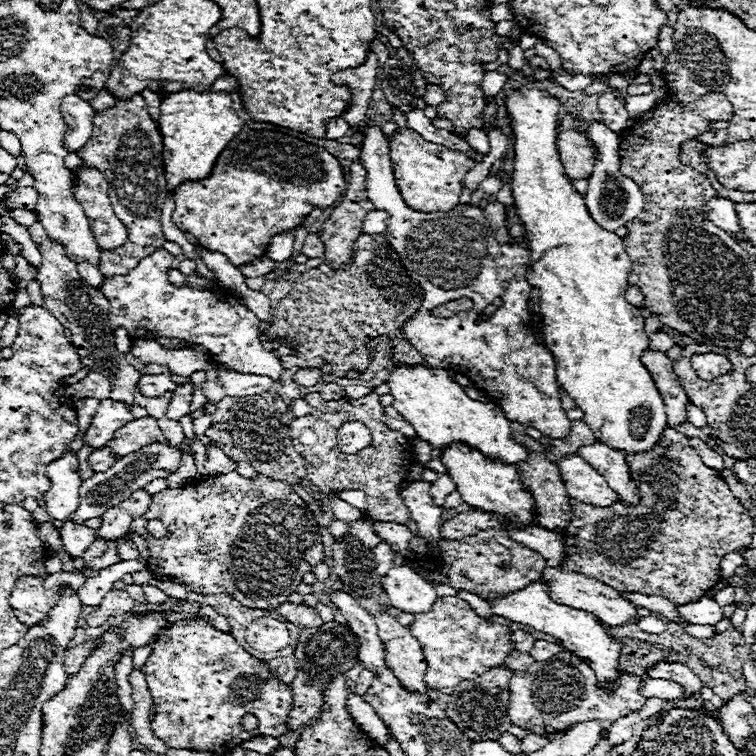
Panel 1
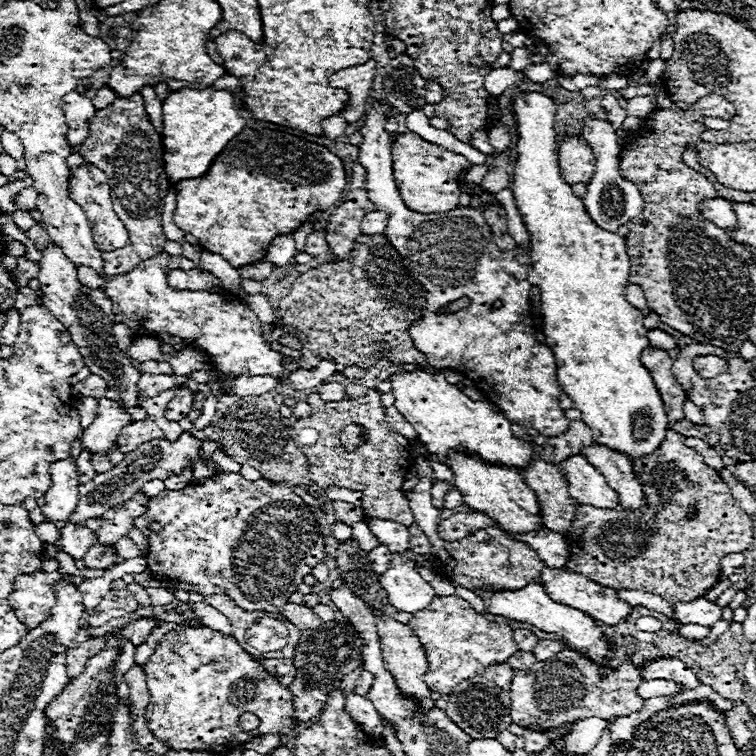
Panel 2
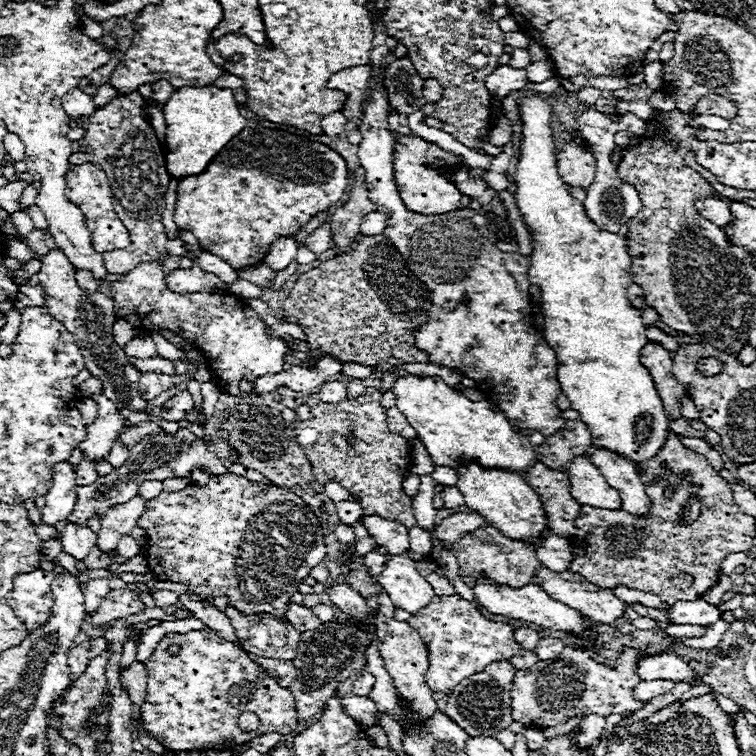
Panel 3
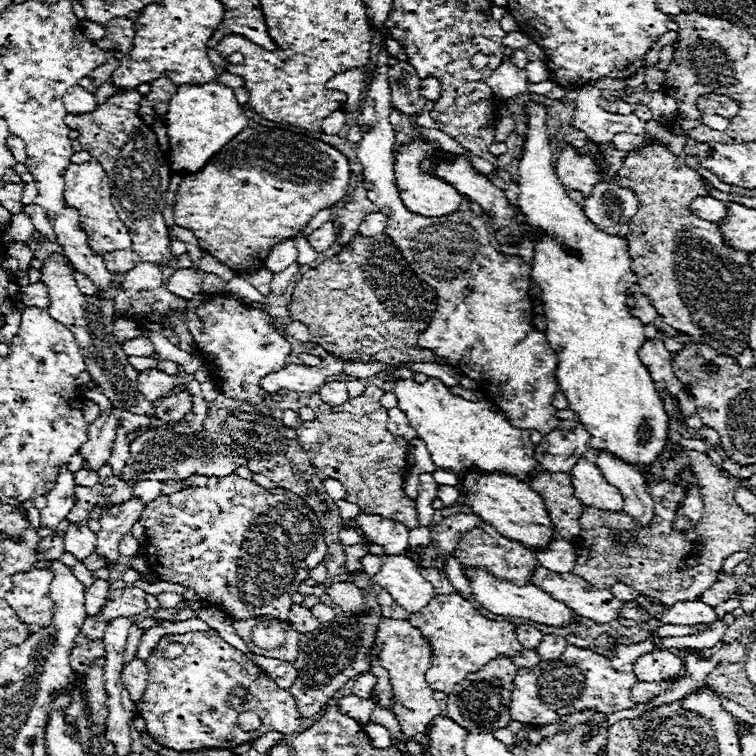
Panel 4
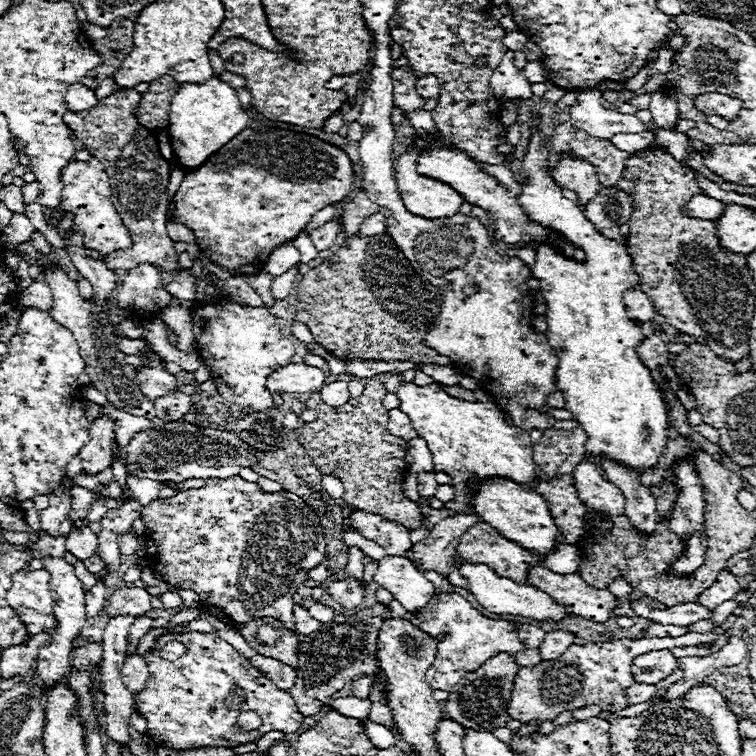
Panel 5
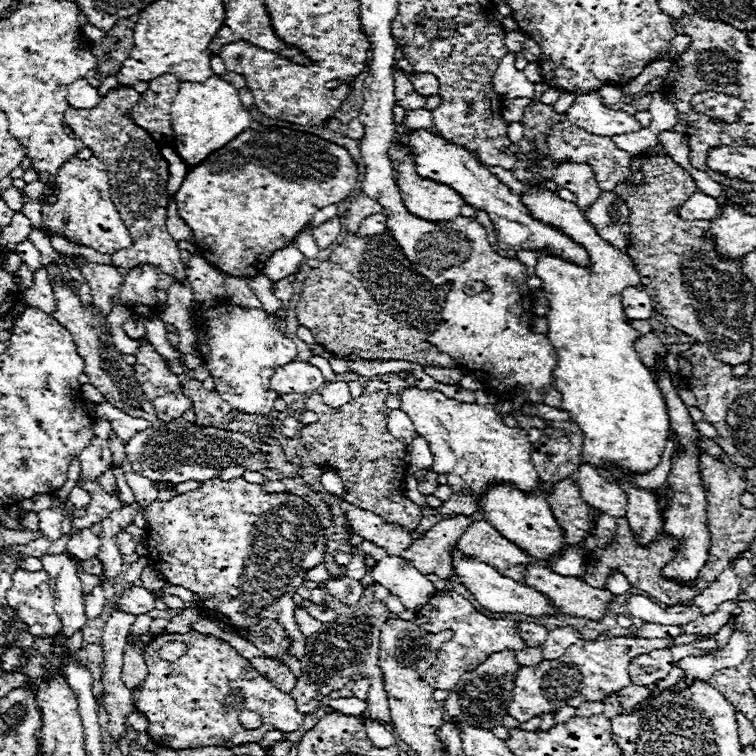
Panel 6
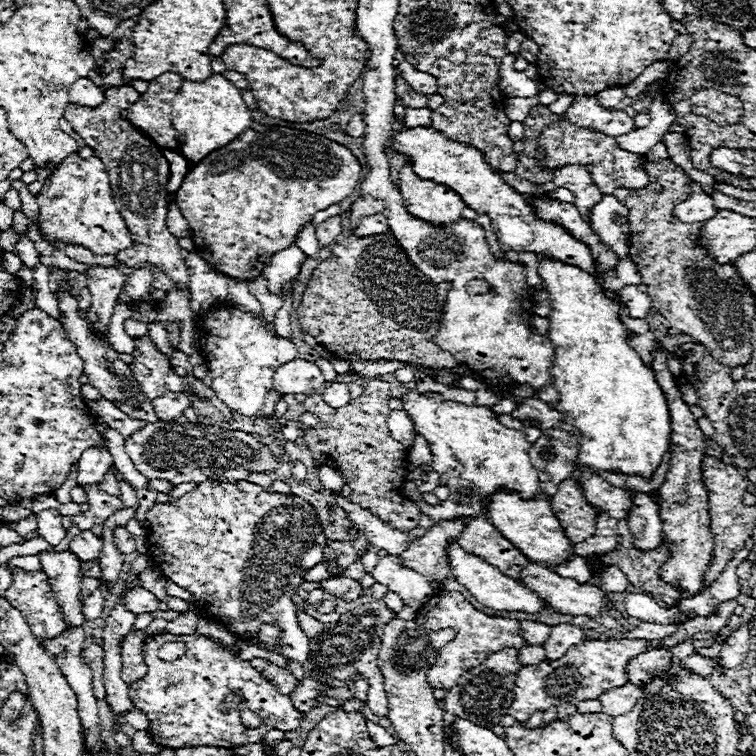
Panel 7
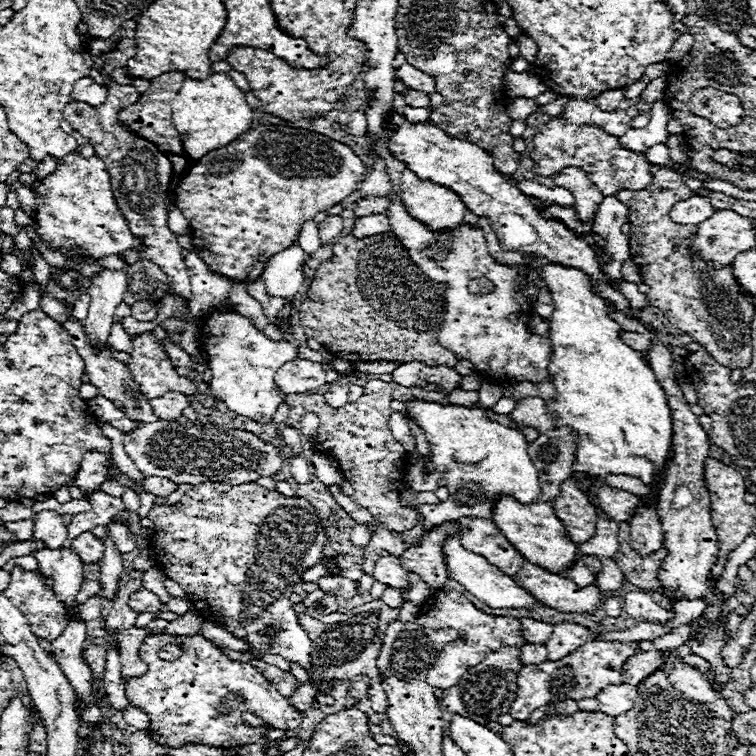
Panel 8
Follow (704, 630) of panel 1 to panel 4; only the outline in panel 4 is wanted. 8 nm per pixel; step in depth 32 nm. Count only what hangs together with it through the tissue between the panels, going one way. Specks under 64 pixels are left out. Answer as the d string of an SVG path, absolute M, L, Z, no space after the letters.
M666 624L666 626L658 626L658 628L654 628L654 632L656 632L658 636L662 636L662 638L679 637L700 633L695 626L680 626L676 624Z

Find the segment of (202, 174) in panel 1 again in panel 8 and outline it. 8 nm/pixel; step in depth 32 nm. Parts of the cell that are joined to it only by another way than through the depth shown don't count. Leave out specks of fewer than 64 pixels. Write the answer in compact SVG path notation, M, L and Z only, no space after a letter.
M214 72L204 80L184 80L180 92L172 100L172 122L180 132L184 154L196 162L248 130L252 124L252 110L244 100L244 92L226 74Z

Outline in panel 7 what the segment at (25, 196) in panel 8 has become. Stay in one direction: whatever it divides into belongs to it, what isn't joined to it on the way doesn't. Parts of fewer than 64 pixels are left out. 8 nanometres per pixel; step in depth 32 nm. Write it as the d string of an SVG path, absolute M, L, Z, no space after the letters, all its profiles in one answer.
M18 188L18 194L20 194L20 200L22 200L22 208L20 208L20 210L22 210L34 224L38 224L40 208L38 208L38 204L36 204L36 198L32 198L26 188Z

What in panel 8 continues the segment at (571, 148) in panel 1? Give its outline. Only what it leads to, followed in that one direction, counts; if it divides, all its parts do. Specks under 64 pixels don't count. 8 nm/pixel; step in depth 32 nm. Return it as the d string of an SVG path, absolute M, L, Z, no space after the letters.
M570 166L570 168L560 170L554 176L554 184L556 186L562 186L562 188L566 188L566 190L570 190L574 194L574 198L576 198L576 202L574 202L576 212L578 212L580 220L586 224L586 230L592 230L594 210L602 202L604 196L592 184L592 180L588 178L588 174L582 168Z

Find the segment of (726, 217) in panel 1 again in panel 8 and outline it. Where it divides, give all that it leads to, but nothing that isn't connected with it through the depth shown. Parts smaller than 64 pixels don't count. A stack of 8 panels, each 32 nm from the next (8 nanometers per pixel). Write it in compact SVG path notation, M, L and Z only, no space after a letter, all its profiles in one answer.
M692 194L688 200L676 202L670 210L670 216L674 222L680 222L680 224L700 224L706 218L710 218L714 212L716 210L706 196Z

